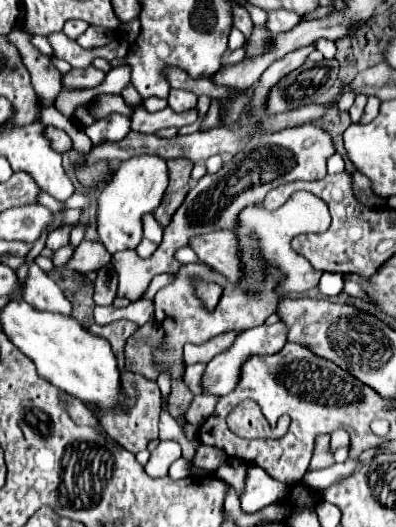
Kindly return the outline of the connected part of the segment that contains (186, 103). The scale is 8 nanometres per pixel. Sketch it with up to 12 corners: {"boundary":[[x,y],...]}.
{"boundary":[[172,88],[168,105],[180,113],[195,107],[197,95]]}

